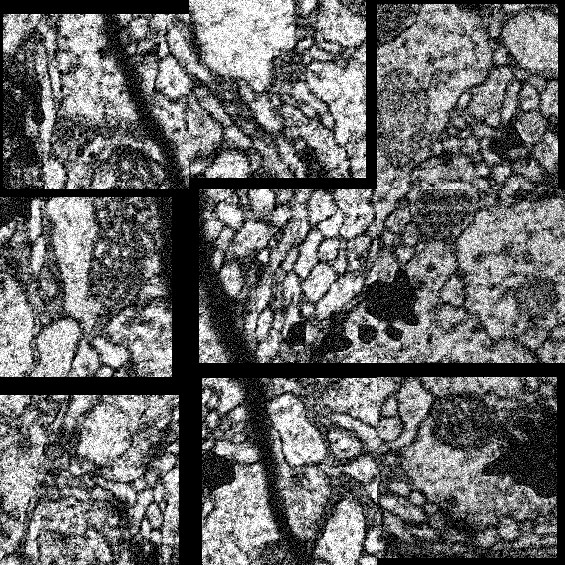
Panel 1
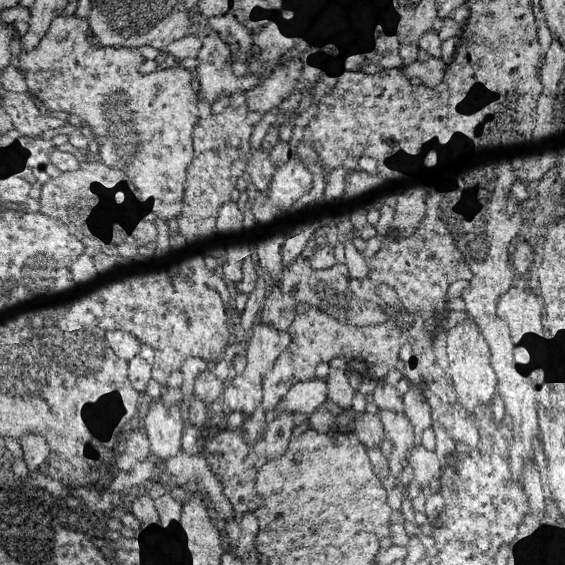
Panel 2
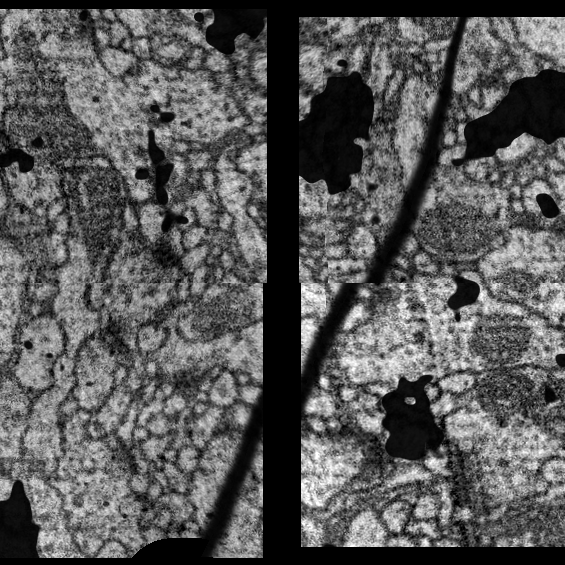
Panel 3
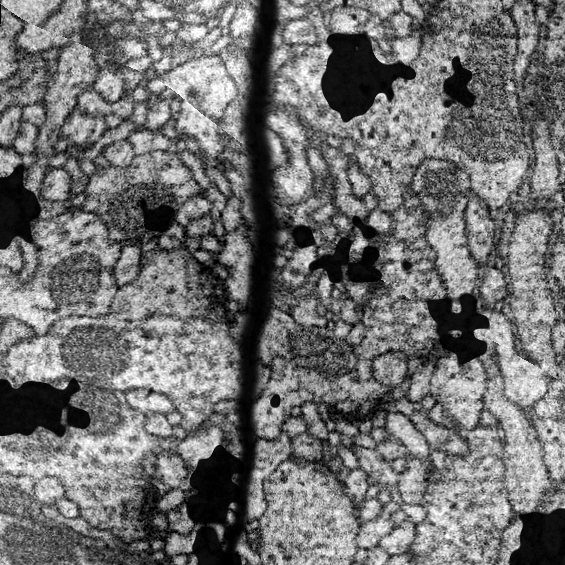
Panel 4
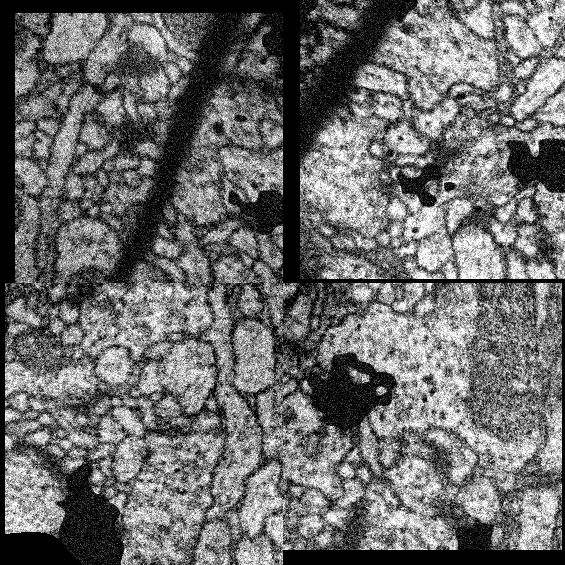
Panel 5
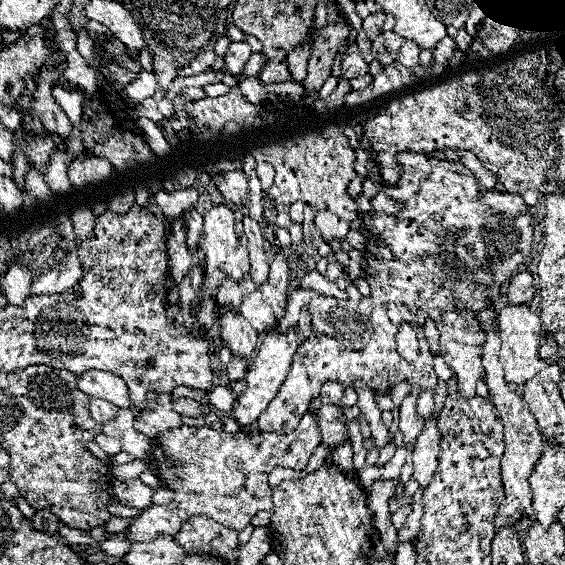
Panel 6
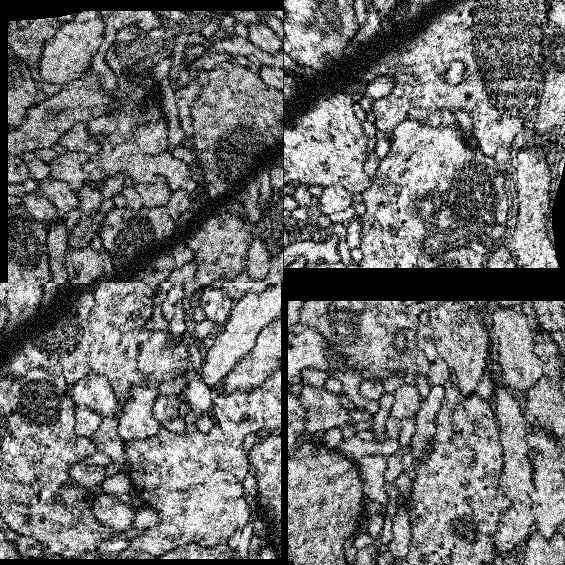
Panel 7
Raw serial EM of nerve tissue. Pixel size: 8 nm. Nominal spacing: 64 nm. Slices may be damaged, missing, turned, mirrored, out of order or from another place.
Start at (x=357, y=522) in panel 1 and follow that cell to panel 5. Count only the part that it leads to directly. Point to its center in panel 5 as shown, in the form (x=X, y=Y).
(x=481, y=266)

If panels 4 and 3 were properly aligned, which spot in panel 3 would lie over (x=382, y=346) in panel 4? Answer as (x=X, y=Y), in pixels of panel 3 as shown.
(x=158, y=314)

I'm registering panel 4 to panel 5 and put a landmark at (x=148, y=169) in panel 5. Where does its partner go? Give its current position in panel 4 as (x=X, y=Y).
(x=144, y=150)

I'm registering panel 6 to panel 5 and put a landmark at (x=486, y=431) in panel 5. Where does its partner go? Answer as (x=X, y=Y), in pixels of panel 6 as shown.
(x=503, y=151)

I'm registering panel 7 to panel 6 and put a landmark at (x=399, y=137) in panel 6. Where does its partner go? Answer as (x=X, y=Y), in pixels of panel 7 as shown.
(x=401, y=112)

